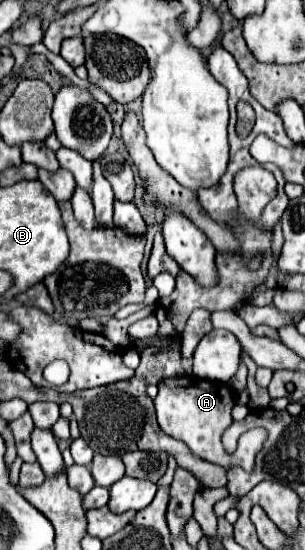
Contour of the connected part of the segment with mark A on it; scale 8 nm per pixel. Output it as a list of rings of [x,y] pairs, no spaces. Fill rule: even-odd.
[[[177,376],[177,378],[163,378],[163,382],[157,384],[159,394],[153,400],[157,422],[165,434],[169,434],[175,440],[183,440],[197,456],[201,456],[207,462],[219,464],[226,470],[231,466],[241,466],[243,470],[251,472],[255,464],[255,456],[263,448],[263,442],[267,440],[267,430],[255,428],[247,430],[239,438],[239,446],[235,454],[227,454],[221,444],[223,432],[231,426],[231,408],[235,406],[237,392],[231,390],[229,384],[223,382],[205,382],[195,376]]]

